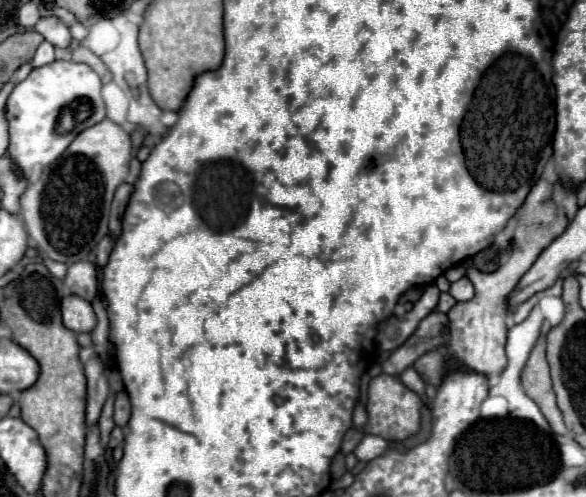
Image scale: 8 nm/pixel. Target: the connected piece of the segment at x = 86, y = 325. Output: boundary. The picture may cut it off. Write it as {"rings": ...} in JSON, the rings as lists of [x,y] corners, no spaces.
{"rings":[[[68,295],[62,299],[62,319],[64,325],[74,333],[92,333],[96,327],[92,305],[78,295]]]}

